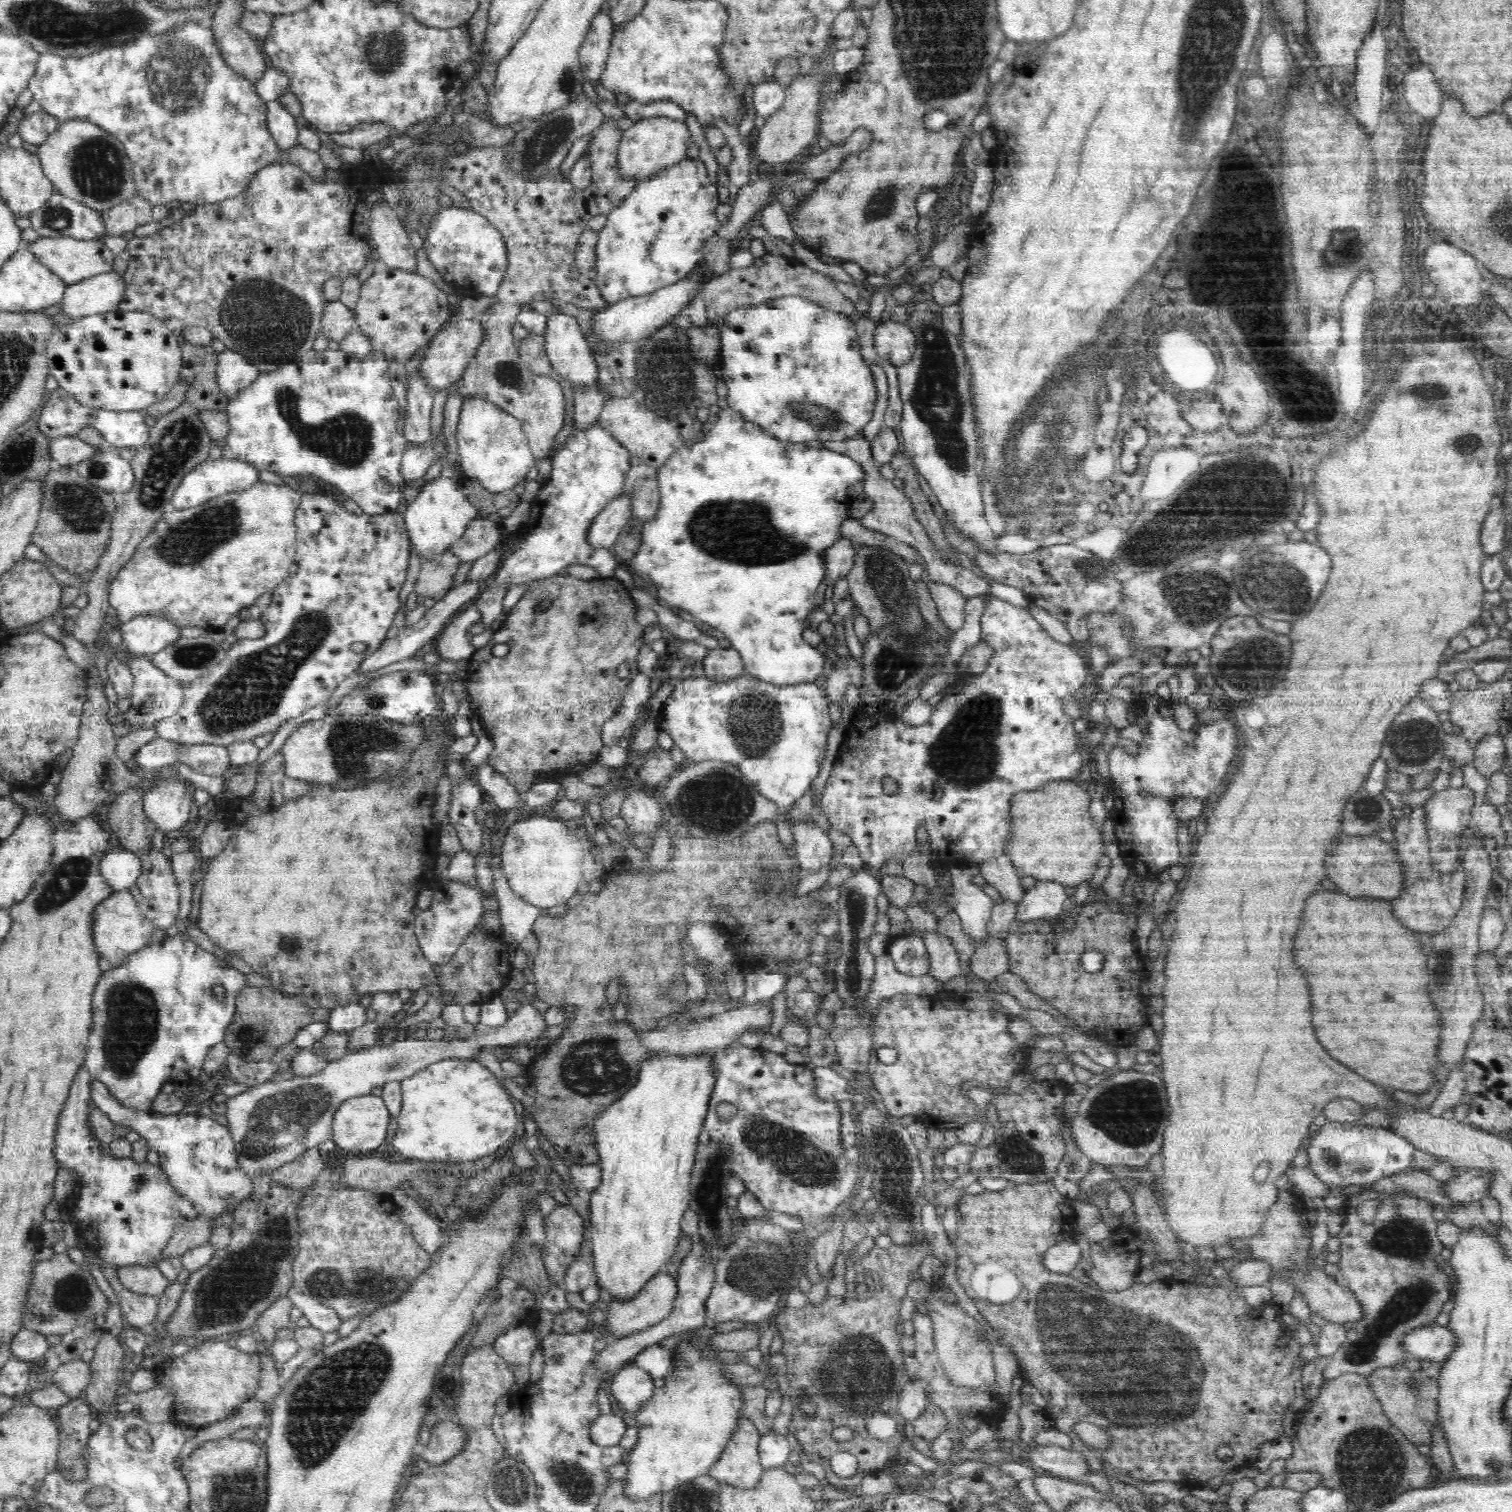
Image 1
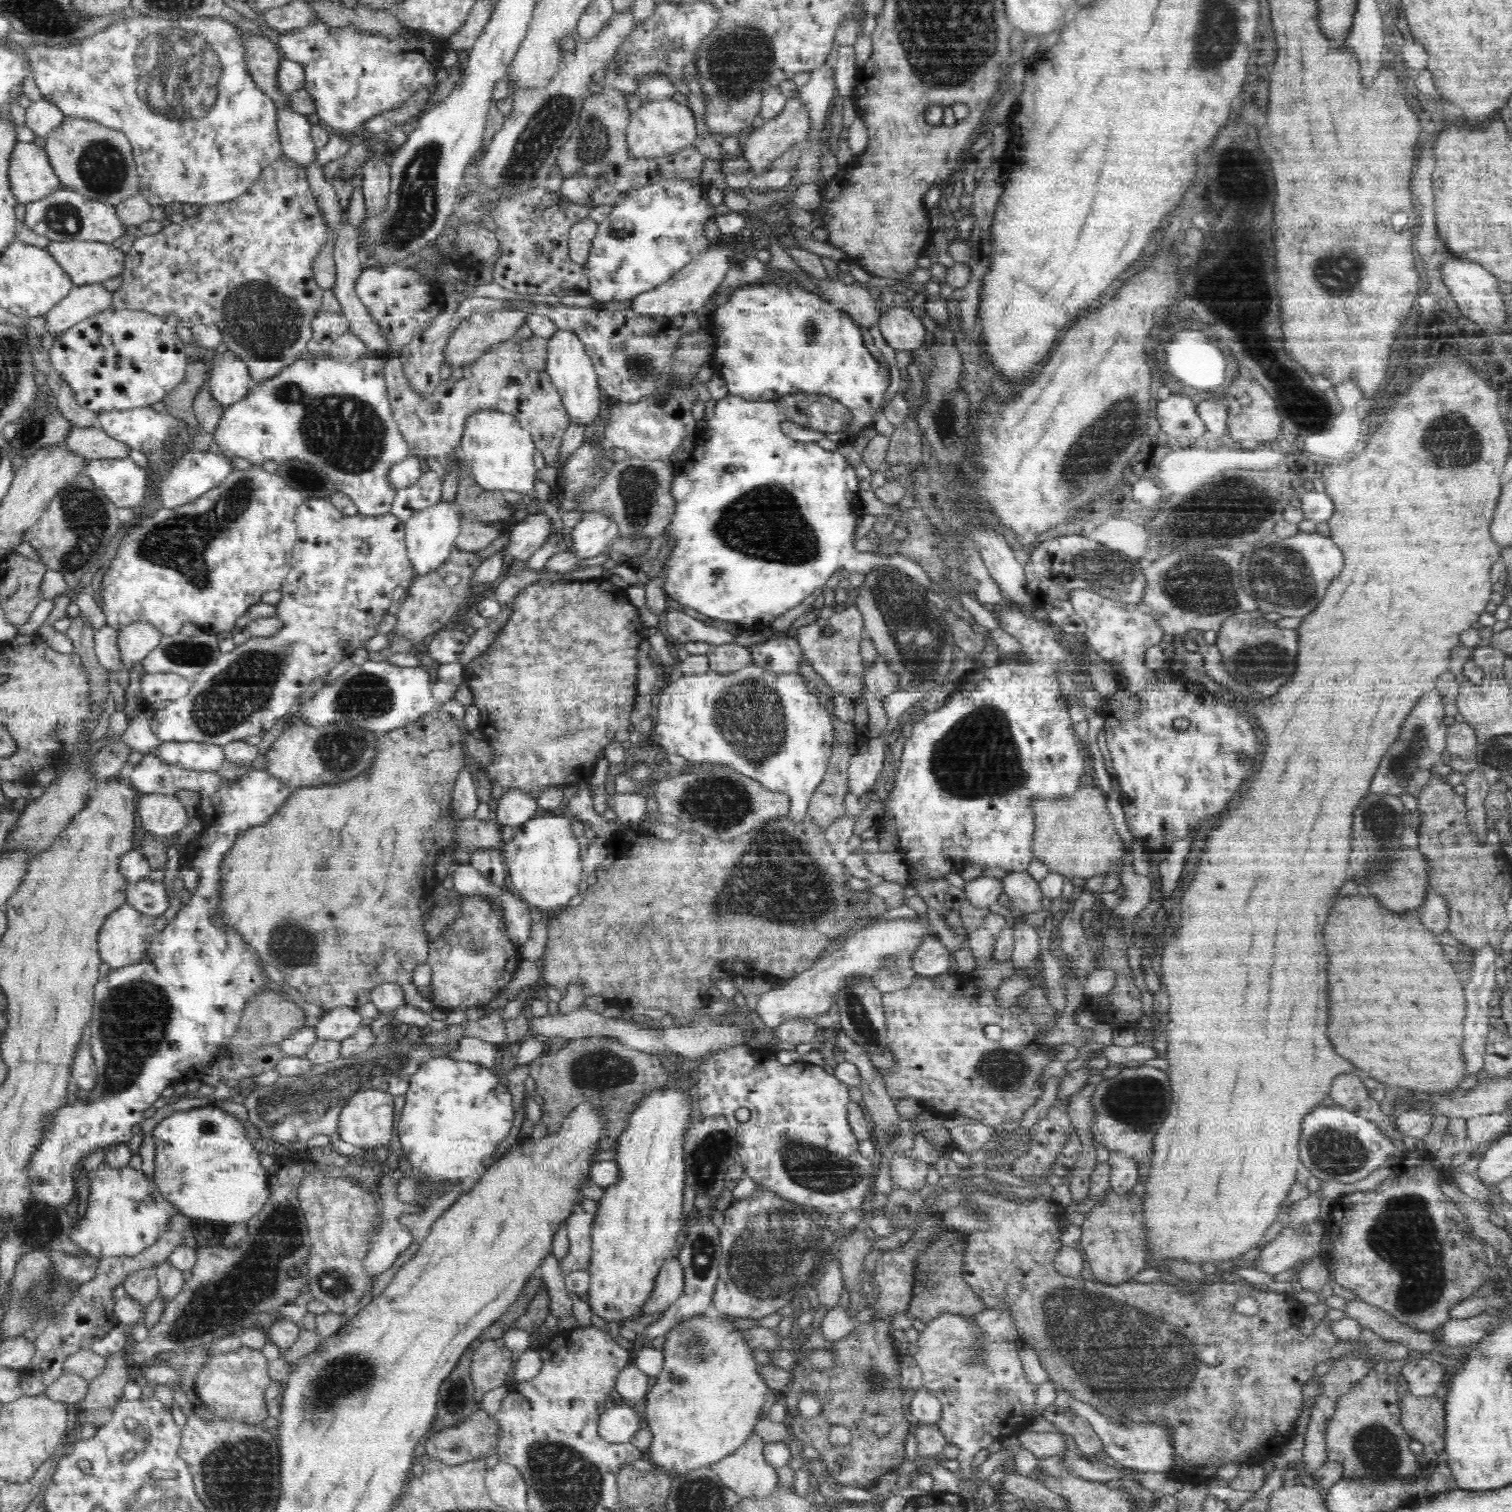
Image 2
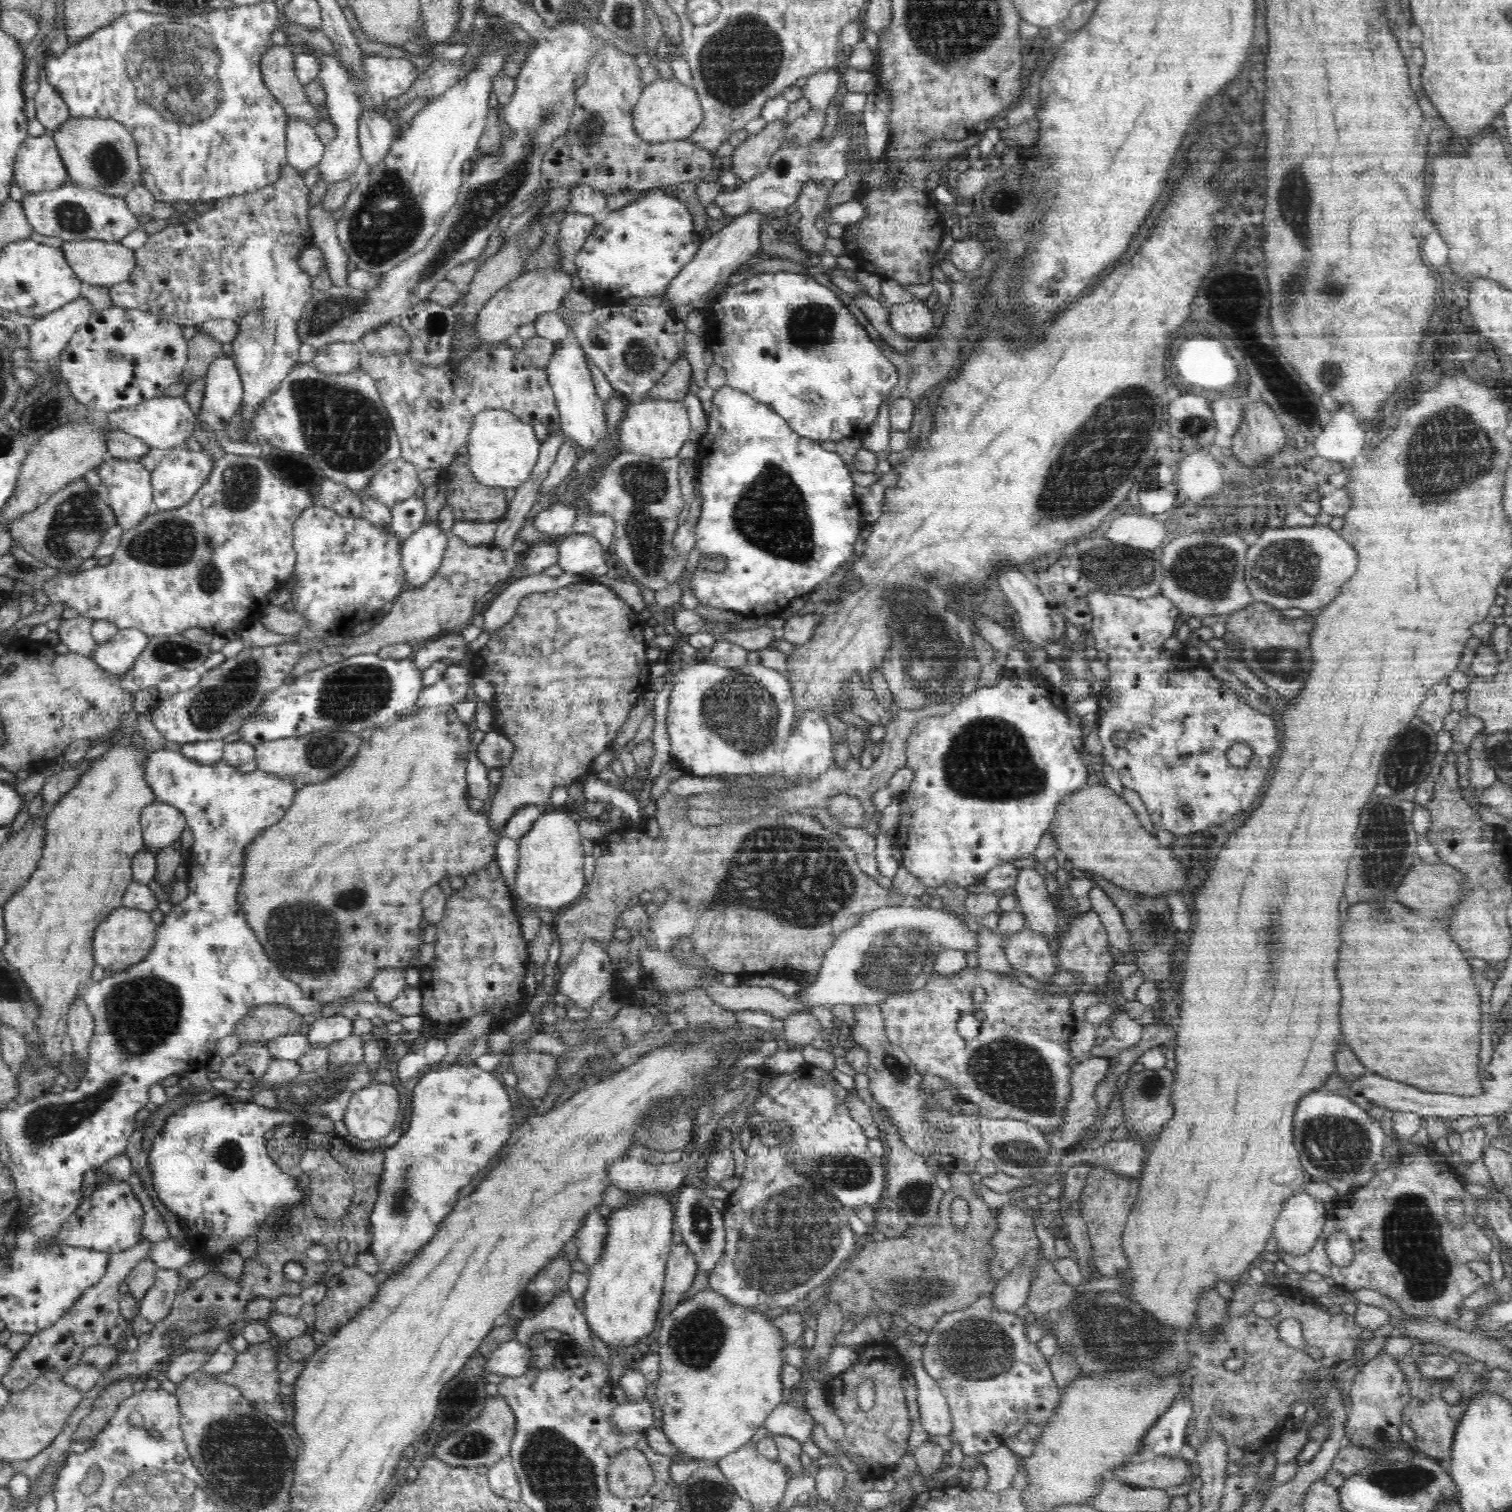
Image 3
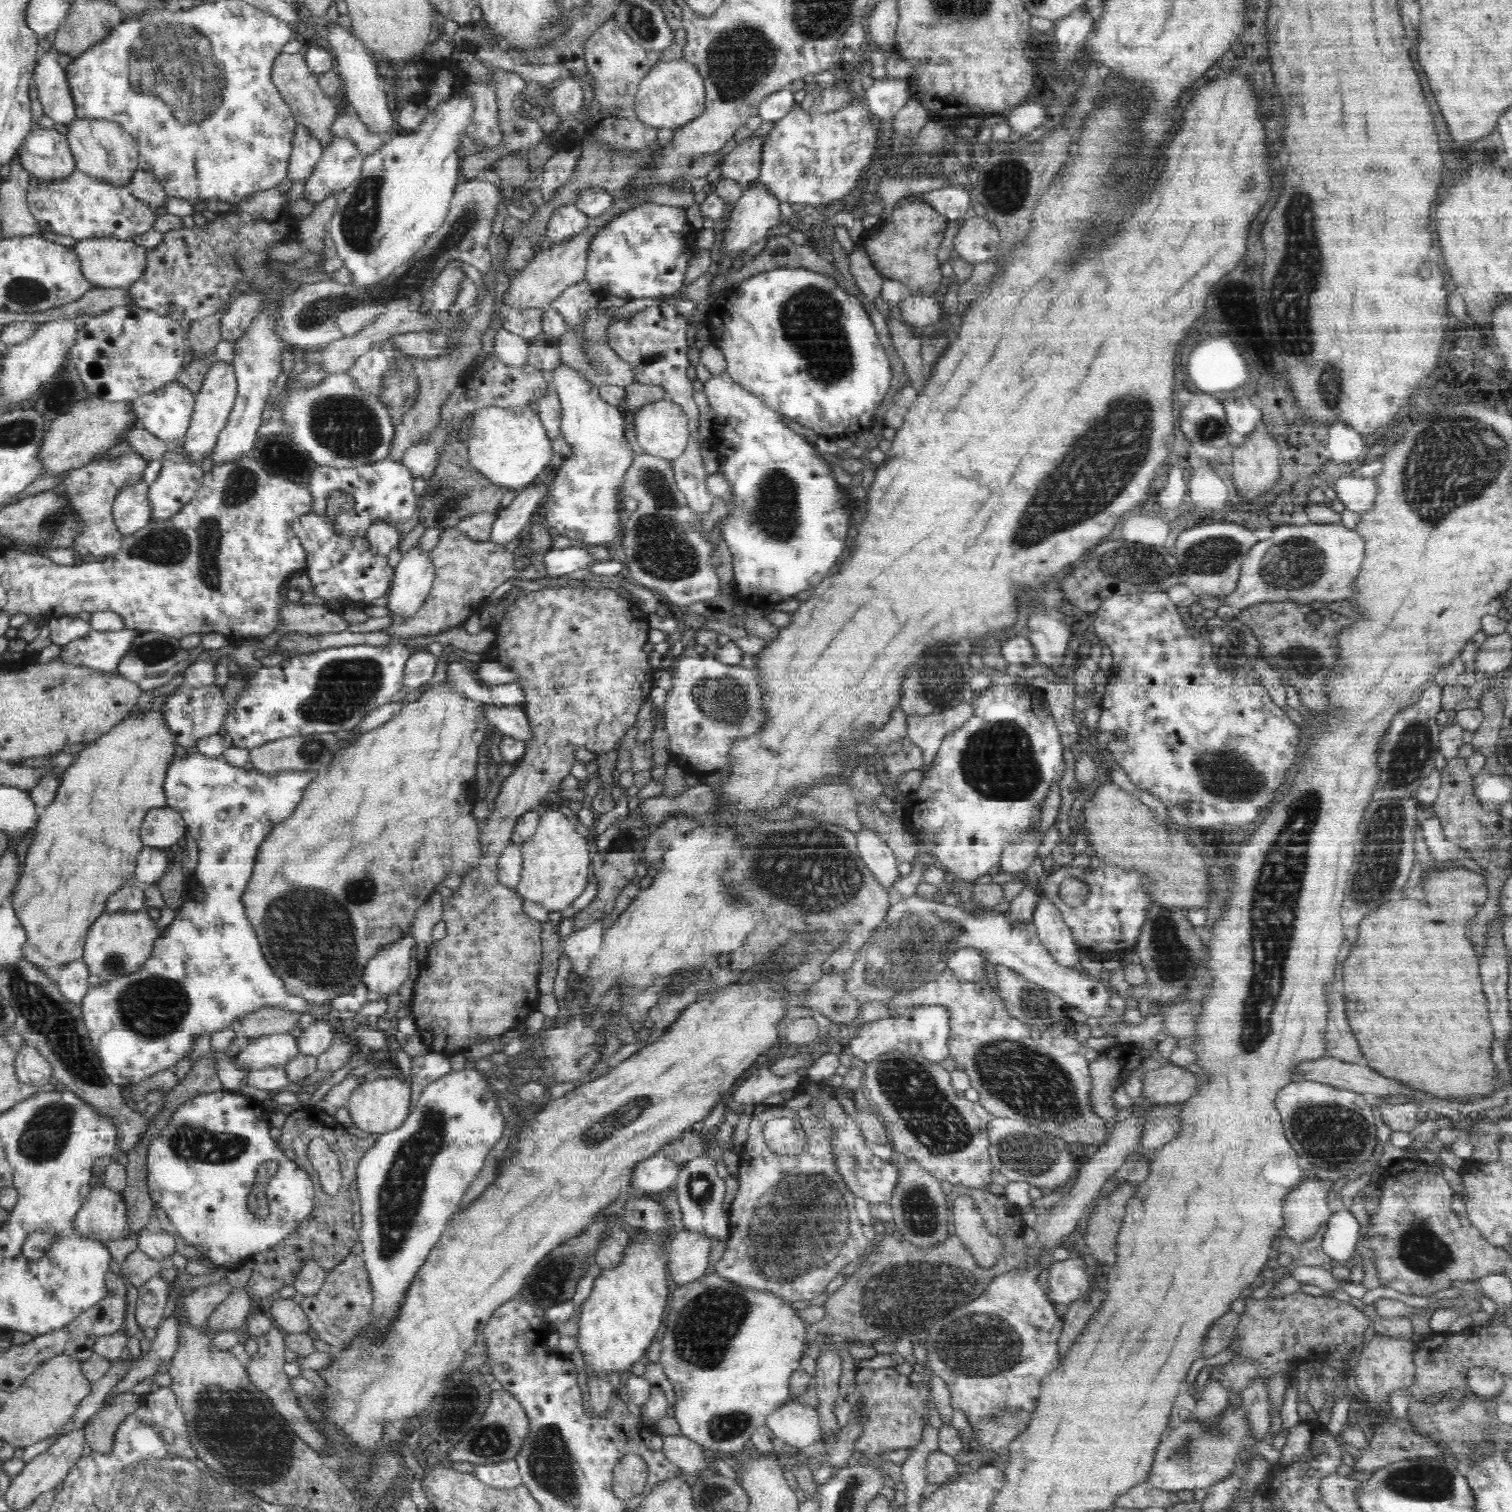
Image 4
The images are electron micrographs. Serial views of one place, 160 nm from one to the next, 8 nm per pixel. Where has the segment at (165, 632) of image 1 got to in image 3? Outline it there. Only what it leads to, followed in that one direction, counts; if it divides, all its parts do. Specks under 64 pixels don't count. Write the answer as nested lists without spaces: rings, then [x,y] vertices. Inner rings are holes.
[[[134,628],[120,629],[112,641],[96,644],[90,659],[109,673],[121,676],[134,666],[150,639],[144,632]]]

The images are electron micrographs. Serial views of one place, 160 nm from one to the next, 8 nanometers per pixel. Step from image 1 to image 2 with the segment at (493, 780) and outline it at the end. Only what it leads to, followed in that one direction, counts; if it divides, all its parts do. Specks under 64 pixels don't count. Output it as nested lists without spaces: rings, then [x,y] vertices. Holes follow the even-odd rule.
[[[509,788],[497,802],[497,820],[502,827],[516,829],[541,813],[537,799],[532,798],[518,788]]]

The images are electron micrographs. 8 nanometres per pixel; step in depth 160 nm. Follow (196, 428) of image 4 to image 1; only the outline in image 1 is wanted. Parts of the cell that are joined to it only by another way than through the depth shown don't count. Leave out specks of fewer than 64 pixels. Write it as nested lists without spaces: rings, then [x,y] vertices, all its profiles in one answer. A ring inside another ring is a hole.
[[[228,349],[219,352],[216,371],[218,387],[228,400],[236,398],[262,374],[242,354]]]

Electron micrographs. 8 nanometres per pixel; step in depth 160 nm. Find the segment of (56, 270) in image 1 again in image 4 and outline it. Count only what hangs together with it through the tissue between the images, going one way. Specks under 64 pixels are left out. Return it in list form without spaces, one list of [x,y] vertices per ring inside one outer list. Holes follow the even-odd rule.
[[[90,238],[77,241],[72,248],[79,258],[84,278],[96,287],[129,287],[135,280],[142,277],[144,267],[146,266],[147,248],[145,246],[138,246],[131,239]]]

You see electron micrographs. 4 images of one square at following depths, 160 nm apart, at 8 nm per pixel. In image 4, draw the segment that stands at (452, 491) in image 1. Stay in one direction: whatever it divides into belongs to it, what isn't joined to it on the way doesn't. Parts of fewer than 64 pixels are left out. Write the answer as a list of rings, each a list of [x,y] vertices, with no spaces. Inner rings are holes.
[[[412,547],[405,552],[395,566],[387,595],[391,614],[408,616],[416,612],[428,598],[434,578],[434,563],[428,551]]]

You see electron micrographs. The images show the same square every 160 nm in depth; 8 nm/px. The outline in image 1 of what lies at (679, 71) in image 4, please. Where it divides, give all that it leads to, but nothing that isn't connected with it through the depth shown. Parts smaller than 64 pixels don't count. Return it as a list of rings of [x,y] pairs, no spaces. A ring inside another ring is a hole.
[[[652,116],[652,118],[638,120],[622,133],[618,148],[617,169],[624,180],[635,180],[638,183],[686,159],[687,150],[693,141],[685,122],[670,120],[665,116]]]

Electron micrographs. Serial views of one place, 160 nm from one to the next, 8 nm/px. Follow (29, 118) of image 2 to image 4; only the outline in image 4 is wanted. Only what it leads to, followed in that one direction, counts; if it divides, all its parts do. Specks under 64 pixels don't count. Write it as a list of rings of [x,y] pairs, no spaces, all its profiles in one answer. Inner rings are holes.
[[[53,46],[37,59],[37,65],[32,76],[32,84],[38,89],[38,98],[44,114],[52,118],[55,123],[67,125],[76,118],[76,107],[73,95],[66,80],[65,69],[58,63],[59,52]]]

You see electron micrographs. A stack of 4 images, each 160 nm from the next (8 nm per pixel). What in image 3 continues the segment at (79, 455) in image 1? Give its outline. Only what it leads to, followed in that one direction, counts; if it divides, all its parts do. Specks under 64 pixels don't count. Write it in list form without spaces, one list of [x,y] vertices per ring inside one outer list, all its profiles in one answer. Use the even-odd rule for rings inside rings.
[[[119,429],[106,433],[107,458],[138,461],[145,454],[153,453],[152,449],[139,438],[130,436]]]

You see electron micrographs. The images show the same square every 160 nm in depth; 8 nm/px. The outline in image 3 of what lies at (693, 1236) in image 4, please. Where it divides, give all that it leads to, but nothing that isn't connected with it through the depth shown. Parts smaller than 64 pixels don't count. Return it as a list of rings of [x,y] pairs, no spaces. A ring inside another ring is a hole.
[[[676,1240],[666,1263],[664,1294],[684,1293],[690,1288],[697,1274],[695,1256],[683,1241]]]

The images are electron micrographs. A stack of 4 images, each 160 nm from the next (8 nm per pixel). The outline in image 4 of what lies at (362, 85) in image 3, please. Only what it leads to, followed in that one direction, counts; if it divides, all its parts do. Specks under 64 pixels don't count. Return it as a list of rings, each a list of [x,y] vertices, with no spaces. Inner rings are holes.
[[[334,137],[332,144],[324,150],[314,172],[304,180],[304,197],[316,204],[321,203],[332,193],[344,190],[357,178],[360,178],[364,158],[365,156],[358,151],[356,144],[350,139]]]

